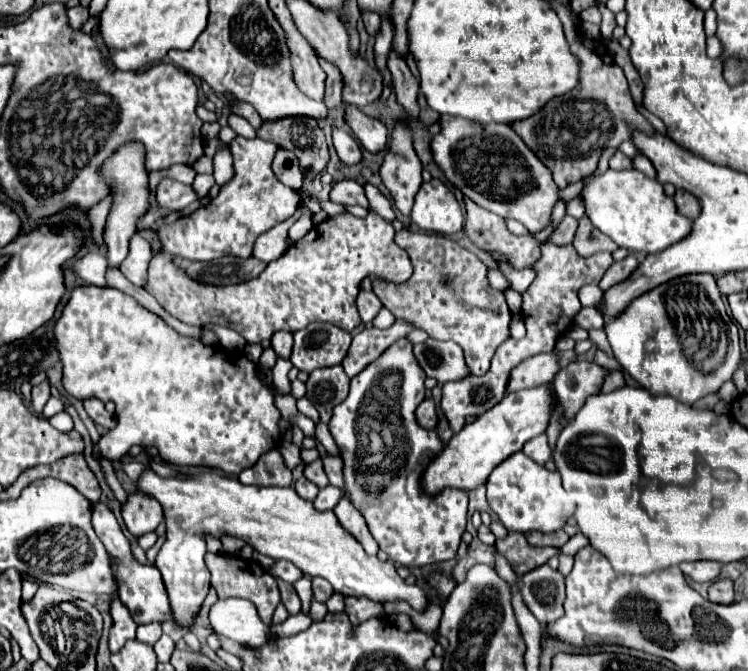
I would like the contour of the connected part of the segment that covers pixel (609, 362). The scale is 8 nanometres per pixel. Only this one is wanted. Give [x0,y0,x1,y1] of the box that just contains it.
[595,350,623,372]

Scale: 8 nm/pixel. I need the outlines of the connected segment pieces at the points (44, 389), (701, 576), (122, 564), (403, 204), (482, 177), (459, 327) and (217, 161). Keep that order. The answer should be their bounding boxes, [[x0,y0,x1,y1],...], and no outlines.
[[31,380,51,414],[679,560,719,582],[93,504,171,624],[379,124,421,216],[431,116,559,234],[373,228,511,374],[213,146,233,186]]

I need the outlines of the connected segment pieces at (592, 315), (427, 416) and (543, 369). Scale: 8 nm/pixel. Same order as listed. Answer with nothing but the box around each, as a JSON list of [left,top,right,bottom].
[[577,308,605,330],[417,398,437,430],[505,352,559,394]]

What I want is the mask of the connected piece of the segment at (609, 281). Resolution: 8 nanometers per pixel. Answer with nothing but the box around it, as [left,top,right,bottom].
[599,254,639,290]

